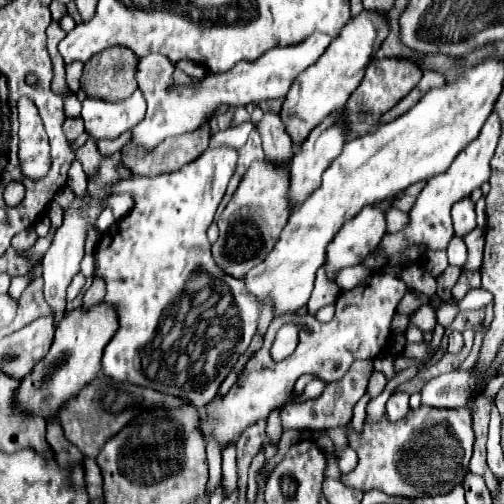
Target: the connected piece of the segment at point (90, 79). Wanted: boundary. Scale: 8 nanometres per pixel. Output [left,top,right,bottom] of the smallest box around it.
[82,47,138,101]

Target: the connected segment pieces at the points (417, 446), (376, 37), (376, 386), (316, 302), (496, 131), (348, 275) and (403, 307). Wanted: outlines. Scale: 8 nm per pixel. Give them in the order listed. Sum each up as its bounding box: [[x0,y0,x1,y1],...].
[[340,407,474,497],[280,11,388,145],[366,371,386,397],[308,267,338,313],[378,113,500,259],[336,265,370,291],[397,293,424,315]]

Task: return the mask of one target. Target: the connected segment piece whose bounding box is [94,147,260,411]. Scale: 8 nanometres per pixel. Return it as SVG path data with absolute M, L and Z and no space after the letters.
M210 147L196 161L178 171L158 177L132 177L124 183L116 183L112 195L130 193L134 207L126 217L102 233L94 251L94 277L100 277L106 283L104 303L110 305L118 317L118 331L102 355L102 373L114 381L128 381L134 385L148 383L144 371L140 371L140 351L152 343L152 335L156 335L156 327L160 327L160 315L184 295L184 287L188 287L188 279L192 279L196 271L208 271L208 275L220 279L220 321L226 317L228 307L234 307L236 315L232 315L232 319L236 319L238 335L230 337L236 345L228 349L226 361L220 363L220 375L216 375L208 387L180 391L180 397L190 399L200 411L216 397L220 383L248 347L260 317L260 303L246 291L244 281L226 275L214 263L206 237L206 229L236 171L236 159L238 151L234 147Z

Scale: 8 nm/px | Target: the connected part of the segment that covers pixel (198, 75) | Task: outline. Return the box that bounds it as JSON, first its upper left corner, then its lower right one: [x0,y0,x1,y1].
[175,60,205,80]

